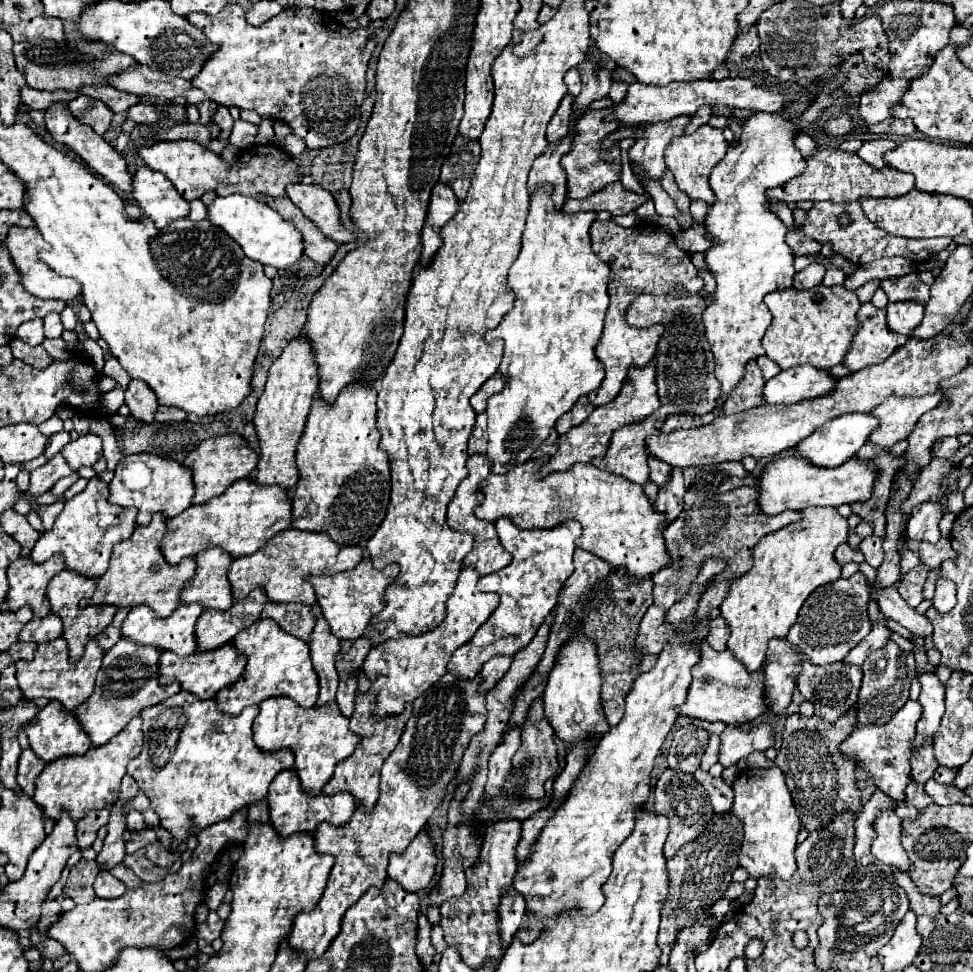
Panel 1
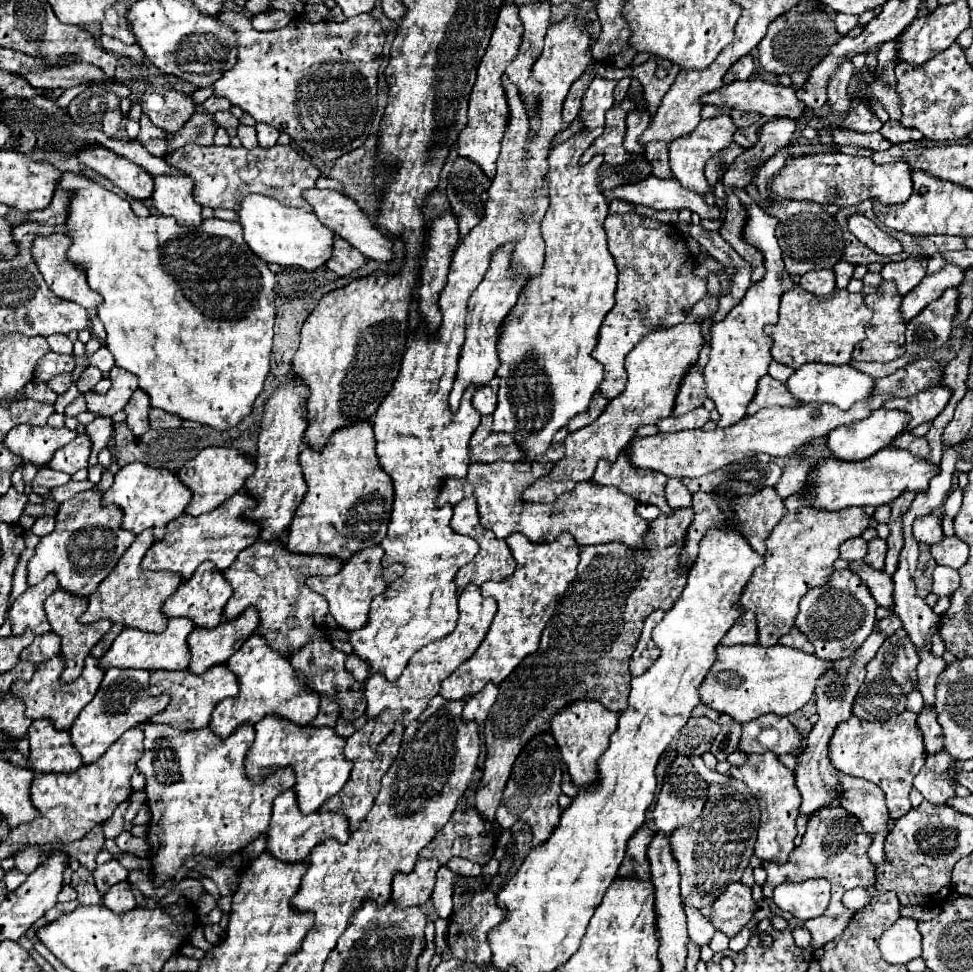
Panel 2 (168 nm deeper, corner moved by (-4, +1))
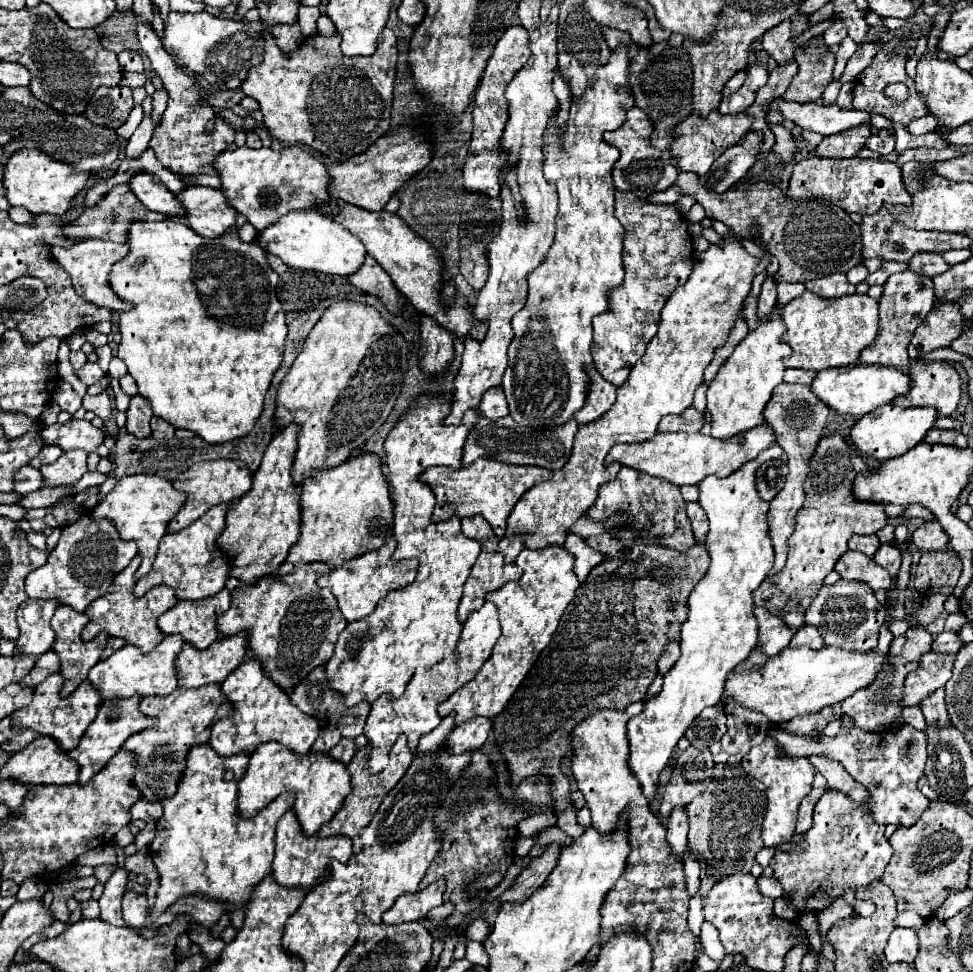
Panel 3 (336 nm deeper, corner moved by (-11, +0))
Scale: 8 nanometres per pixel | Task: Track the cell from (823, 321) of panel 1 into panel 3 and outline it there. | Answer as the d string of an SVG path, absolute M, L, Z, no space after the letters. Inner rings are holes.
M805 291L783 307L783 321L787 325L783 341L793 349L793 355L785 359L785 367L821 371L857 363L861 349L865 349L877 335L879 311L877 301L869 295L855 293L837 299L821 299L819 295Z

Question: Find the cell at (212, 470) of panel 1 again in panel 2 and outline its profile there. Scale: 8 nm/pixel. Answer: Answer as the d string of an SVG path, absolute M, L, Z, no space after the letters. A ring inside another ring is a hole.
M206 448L196 458L186 462L178 470L178 478L184 486L190 488L192 500L186 506L184 514L188 516L200 516L204 512L212 512L216 506L220 506L224 500L234 496L238 490L244 488L246 478L254 472L254 460L242 454L236 448Z

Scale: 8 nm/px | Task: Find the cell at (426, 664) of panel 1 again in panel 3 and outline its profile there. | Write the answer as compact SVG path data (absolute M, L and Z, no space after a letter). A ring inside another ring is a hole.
M485 601L479 609L469 613L453 659L445 659L429 669L417 669L401 697L393 699L391 695L381 695L373 703L371 713L367 717L365 731L363 731L371 746L368 760L371 774L377 774L387 767L390 750L399 733L407 735L407 743L411 751L415 751L419 737L435 729L437 723L441 721L441 717L437 715L439 703L445 701L453 691L457 691L459 687L463 687L467 681L471 681L477 675L481 665L489 659L491 649L497 643L497 639L499 639L499 613L491 601Z

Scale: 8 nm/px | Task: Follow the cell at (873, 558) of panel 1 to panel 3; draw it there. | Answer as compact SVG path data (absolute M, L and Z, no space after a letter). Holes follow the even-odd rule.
M881 545L873 561L881 565L885 571L889 571L889 575L897 575L899 565L901 565L901 551L895 545Z

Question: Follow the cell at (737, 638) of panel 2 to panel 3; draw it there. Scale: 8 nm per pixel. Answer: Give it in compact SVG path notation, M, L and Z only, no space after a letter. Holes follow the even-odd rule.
M755 607L755 617L759 621L759 643L757 649L765 653L767 657L777 655L781 649L785 649L795 635L779 617L771 615L769 611Z

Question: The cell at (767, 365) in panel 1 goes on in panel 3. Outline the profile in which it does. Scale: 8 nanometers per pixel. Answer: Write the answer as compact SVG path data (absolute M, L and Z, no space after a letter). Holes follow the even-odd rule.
M787 369L785 371L785 381L787 383L799 383L799 385L811 385L815 371L805 371L805 369Z

